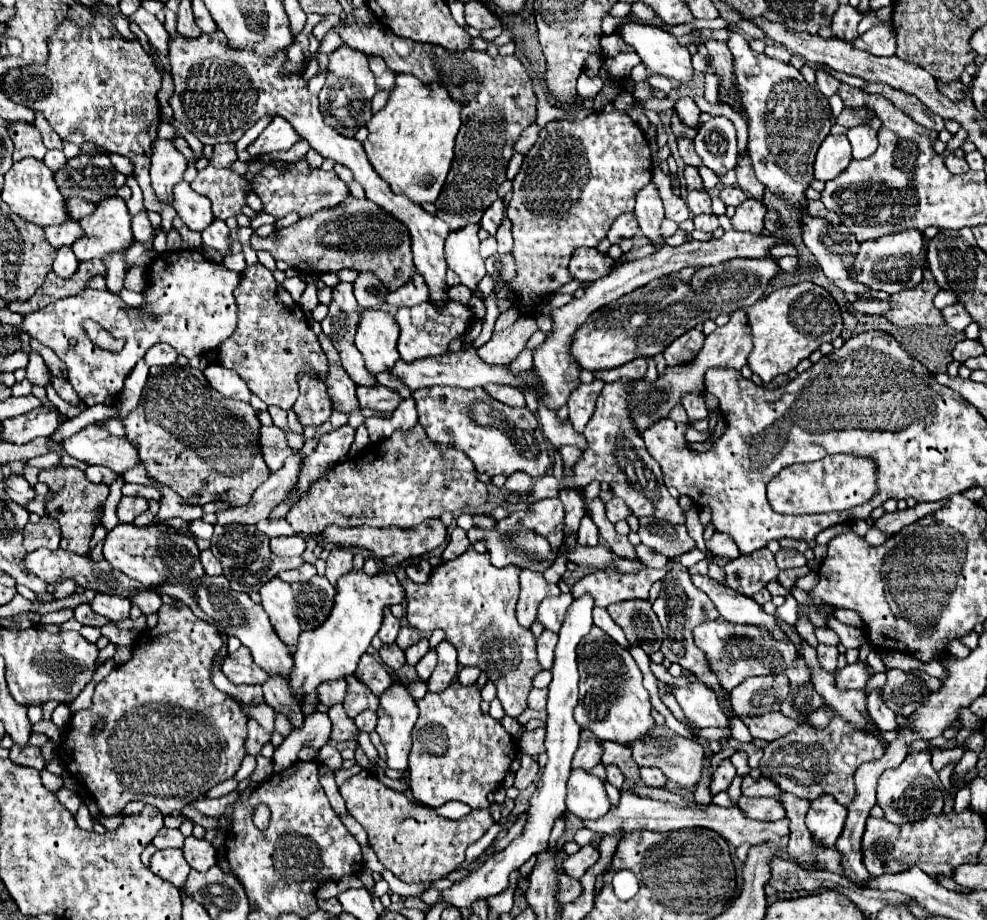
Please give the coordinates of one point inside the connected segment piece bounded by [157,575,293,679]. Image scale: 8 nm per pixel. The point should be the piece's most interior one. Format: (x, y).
(211, 599)

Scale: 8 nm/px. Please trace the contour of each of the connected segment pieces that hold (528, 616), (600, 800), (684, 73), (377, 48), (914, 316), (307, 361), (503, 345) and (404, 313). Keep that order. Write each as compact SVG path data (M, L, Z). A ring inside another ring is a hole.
M523 569L521 571L521 597L519 597L519 603L517 603L517 621L519 621L519 625L529 629L535 621L537 605L543 599L555 597L559 593L561 593L559 587L547 583L541 573L531 571L531 569Z
M571 771L567 785L567 809L581 821L595 821L609 809L609 797L599 777L585 771Z
M625 21L615 31L621 39L635 49L641 57L641 63L659 75L687 83L693 75L691 55L681 47L673 35L665 33L659 27L643 25L637 21Z
M373 23L371 27L341 25L337 27L337 33L345 41L345 45L365 55L371 53L383 57L389 69L397 75L409 73L419 77L423 83L429 83L429 79L437 79L445 89L457 89L457 101L463 105L463 123L455 139L455 159L435 205L425 203L421 207L431 215L435 215L439 209L437 215L451 229L479 223L481 213L499 197L497 191L507 179L505 175L509 159L513 155L513 145L521 137L523 129L527 129L537 119L537 97L533 91L533 79L529 77L519 57L499 55L493 59L487 53L479 53L473 49L467 49L465 53L453 53L441 49L439 45L415 43L405 37L397 37L381 23Z
M925 269L925 277L923 281L915 287L915 289L905 289L905 293L897 293L891 297L891 313L887 315L887 319L899 327L911 327L911 325L941 325L941 311L935 309L933 305L933 297L937 293L937 283L933 281L933 275L929 269Z
M261 263L245 267L245 271L241 273L241 283L235 289L235 301L239 305L239 323L237 323L235 333L219 345L221 365L233 369L249 385L249 389L267 405L291 409L299 397L299 371L309 367L317 373L319 381L325 381L327 373L329 373L327 357L319 345L317 335L311 331L311 327L305 319L305 311L301 309L301 305L297 305L293 301L293 297L281 283L277 285L273 273L269 269L265 269Z
M521 315L509 329L493 333L491 341L479 347L479 357L491 365L509 365L527 347L527 341L535 331L537 331L535 319Z
M449 299L443 307L431 305L431 301L421 303L419 307L413 307L413 309L401 307L395 313L395 321L401 327L401 335L399 335L399 343L397 343L401 359L415 361L415 359L425 359L425 357L435 357L435 355L445 353L453 339L457 339L459 335L465 335L473 317L475 317L475 313L467 305L453 301L453 299Z

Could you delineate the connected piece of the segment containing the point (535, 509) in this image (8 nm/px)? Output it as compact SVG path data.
M557 497L545 498L529 505L529 509L511 507L511 515L495 525L495 531L509 537L507 531L517 533L521 529L535 531L545 537L553 551L559 549L563 541L563 505Z

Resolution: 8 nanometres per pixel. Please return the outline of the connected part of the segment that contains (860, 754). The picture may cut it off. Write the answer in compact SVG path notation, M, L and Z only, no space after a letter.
M833 715L833 721L825 729L809 729L809 725L801 725L801 729L795 729L793 733L769 743L763 749L759 769L765 777L777 781L777 785L781 785L781 789L787 793L805 797L809 801L829 793L847 807L855 797L853 775L857 767L865 761L879 759L883 753L885 747L879 741L867 733L861 733L859 729L851 729L851 725L845 725L841 717Z

